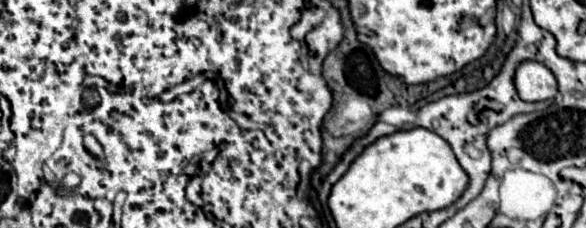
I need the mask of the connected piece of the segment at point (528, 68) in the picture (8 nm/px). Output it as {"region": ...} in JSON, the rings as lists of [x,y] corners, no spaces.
{"region":[[[522,61],[514,71],[514,85],[524,101],[544,101],[556,97],[556,77],[538,61]]]}

